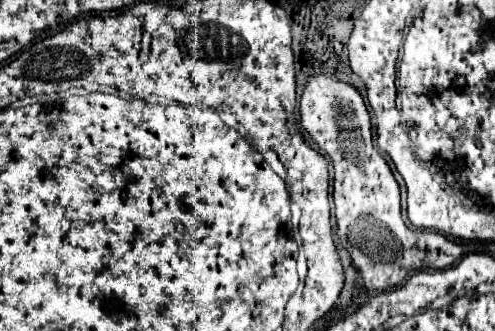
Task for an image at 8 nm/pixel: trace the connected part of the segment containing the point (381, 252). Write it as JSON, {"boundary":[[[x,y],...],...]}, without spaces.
{"boundary":[[[319,74],[309,76],[305,84],[305,92],[301,98],[301,124],[311,134],[311,138],[317,142],[317,146],[331,158],[335,180],[333,180],[333,202],[335,202],[335,216],[337,216],[337,234],[341,238],[341,244],[349,250],[353,264],[361,270],[361,276],[365,280],[367,290],[385,292],[393,288],[395,284],[401,284],[409,272],[425,270],[425,268],[447,268],[453,262],[457,262],[461,256],[465,256],[471,250],[479,250],[479,244],[467,244],[467,242],[453,242],[437,232],[413,232],[405,226],[399,206],[399,184],[393,178],[393,172],[385,158],[375,150],[373,136],[371,136],[371,116],[367,112],[367,106],[361,98],[361,94],[347,82],[337,80],[335,76]]]}

